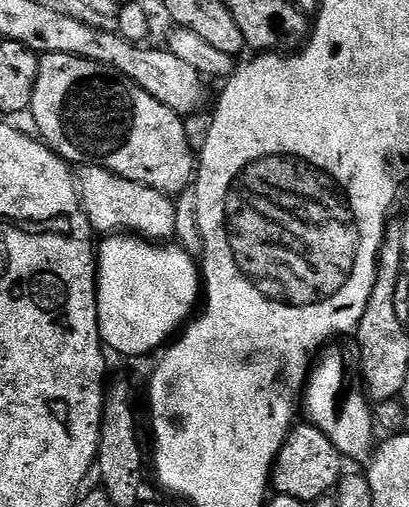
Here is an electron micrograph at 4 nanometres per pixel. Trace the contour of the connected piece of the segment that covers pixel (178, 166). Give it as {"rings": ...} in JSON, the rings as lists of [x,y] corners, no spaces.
{"rings":[[[41,55],[40,61],[39,73],[37,74],[35,89],[33,90],[31,116],[33,115],[33,123],[37,126],[38,132],[36,131],[36,134],[43,140],[45,146],[50,147],[56,155],[60,155],[70,165],[102,167],[111,173],[127,177],[127,181],[146,183],[148,187],[153,187],[156,191],[162,191],[170,197],[176,197],[182,191],[190,190],[191,184],[195,179],[195,149],[187,141],[185,119],[182,116],[175,114],[171,109],[167,109],[167,105],[155,101],[155,97],[151,97],[151,93],[139,89],[139,85],[135,85],[127,77],[117,74],[116,71],[112,71],[109,67],[103,66],[102,63],[87,61],[74,55]]]}

